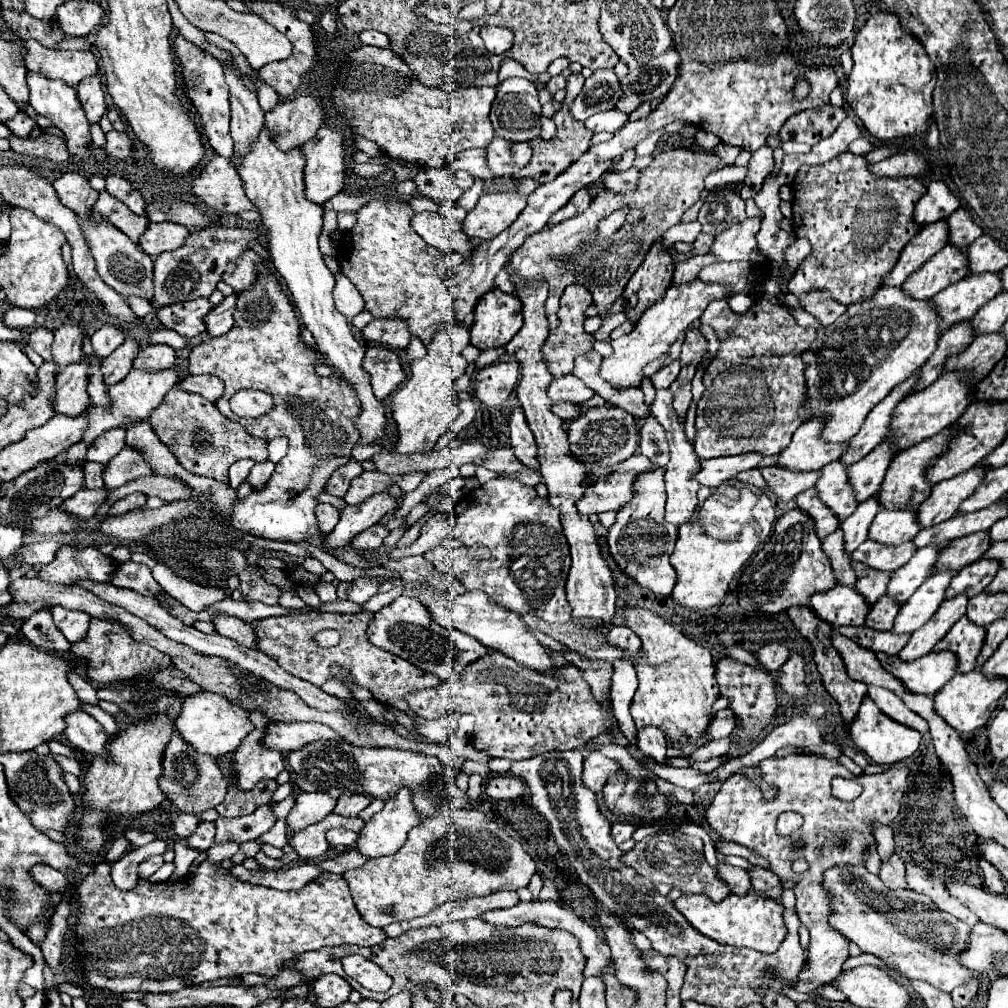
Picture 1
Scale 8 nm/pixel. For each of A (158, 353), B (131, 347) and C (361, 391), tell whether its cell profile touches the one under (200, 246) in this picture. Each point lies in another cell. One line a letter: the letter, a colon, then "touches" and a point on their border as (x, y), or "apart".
A: apart
B: apart
C: touches (264, 236)

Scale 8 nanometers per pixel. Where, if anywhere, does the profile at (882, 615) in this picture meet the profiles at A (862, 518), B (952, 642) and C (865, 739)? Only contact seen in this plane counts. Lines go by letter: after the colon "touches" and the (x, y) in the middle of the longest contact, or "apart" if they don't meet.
A: apart
B: apart
C: apart

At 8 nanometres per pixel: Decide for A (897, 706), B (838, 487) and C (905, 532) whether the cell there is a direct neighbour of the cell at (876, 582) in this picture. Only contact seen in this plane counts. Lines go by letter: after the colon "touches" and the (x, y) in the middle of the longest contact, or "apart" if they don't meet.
A: apart
B: apart
C: apart

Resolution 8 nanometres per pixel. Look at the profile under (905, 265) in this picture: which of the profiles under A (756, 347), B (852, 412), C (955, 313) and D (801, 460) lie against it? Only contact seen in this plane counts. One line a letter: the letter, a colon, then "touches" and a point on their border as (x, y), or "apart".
A: apart
B: touches (892, 285)
C: apart
D: apart

